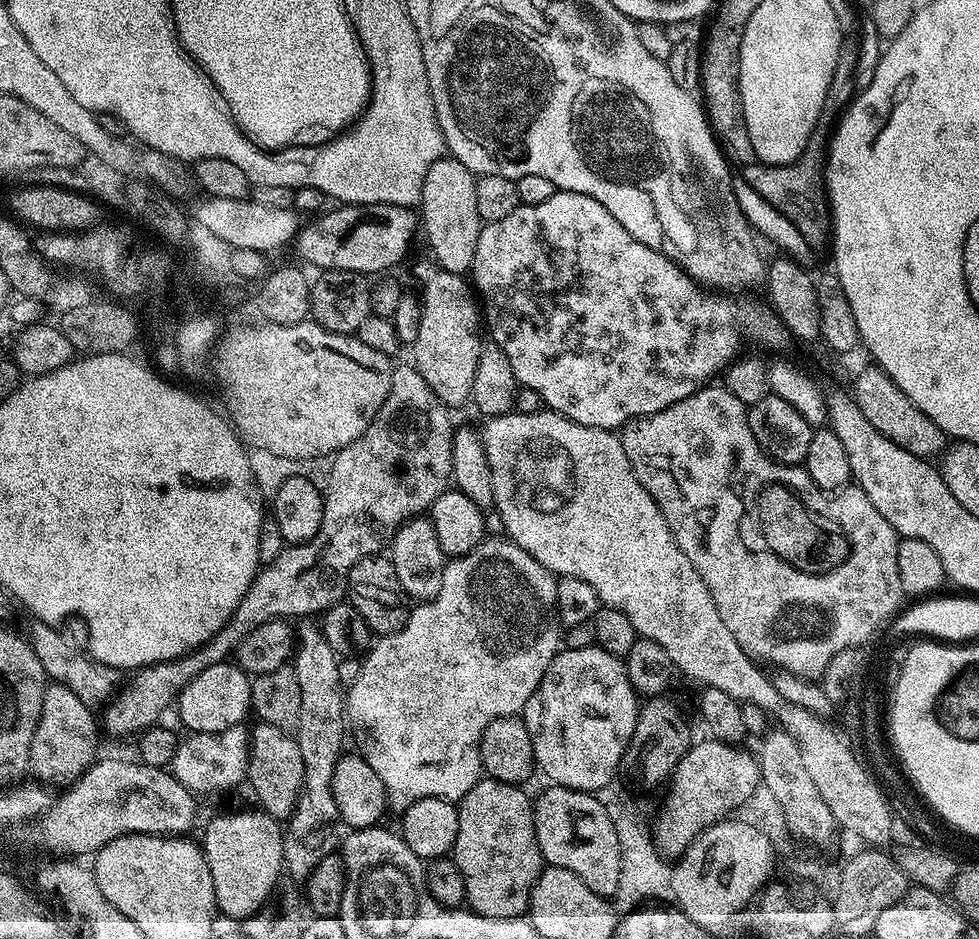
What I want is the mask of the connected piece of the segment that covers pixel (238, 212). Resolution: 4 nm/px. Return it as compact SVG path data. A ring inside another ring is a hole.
M209 197L205 201L194 212L194 218L240 252L270 252L286 243L289 245L300 228L299 215L292 208L276 209L274 206L259 205L250 198L244 200Z

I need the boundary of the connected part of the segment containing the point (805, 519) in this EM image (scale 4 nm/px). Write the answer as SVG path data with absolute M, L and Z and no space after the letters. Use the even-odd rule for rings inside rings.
M777 483L765 485L760 491L758 522L767 551L808 575L831 572L844 562L849 550L847 539L840 532L822 532L797 494Z

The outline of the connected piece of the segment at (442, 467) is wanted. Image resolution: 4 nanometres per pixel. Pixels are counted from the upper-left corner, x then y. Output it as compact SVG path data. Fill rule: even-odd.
M397 363L392 369L392 381L390 382L390 394L386 402L378 410L378 414L366 426L366 430L354 442L346 445L341 452L337 452L331 459L332 470L328 476L328 486L323 489L324 513L322 514L322 526L314 538L310 538L304 544L293 544L285 547L274 562L263 565L257 571L252 585L246 590L242 602L234 610L234 614L210 638L199 648L173 660L163 660L157 664L149 664L131 673L132 681L125 683L107 701L108 709L102 716L102 728L112 736L132 736L153 727L156 720L168 707L177 703L180 691L202 670L210 670L210 666L223 664L229 659L228 656L239 649L240 643L258 626L262 626L268 620L281 618L312 618L317 614L323 614L335 604L345 599L348 590L348 575L358 562L367 556L375 556L385 551L386 545L391 541L393 534L402 527L407 520L411 520L421 514L427 513L443 492L449 491L452 480L452 434L454 423L448 417L449 405L443 404L436 397L434 390L422 378L422 374L411 363Z

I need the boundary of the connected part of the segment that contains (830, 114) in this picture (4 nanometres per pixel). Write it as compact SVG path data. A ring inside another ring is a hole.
M848 72L849 96L832 96L832 88L836 88L836 79L831 78L830 86L823 99L822 114L811 131L806 150L792 164L762 164L750 162L743 167L740 176L778 211L787 216L794 225L798 226L802 238L806 240L811 251L820 252L827 240L829 243L832 232L830 206L826 193L826 163L827 148L830 135L837 118L850 104L856 94L856 76Z

